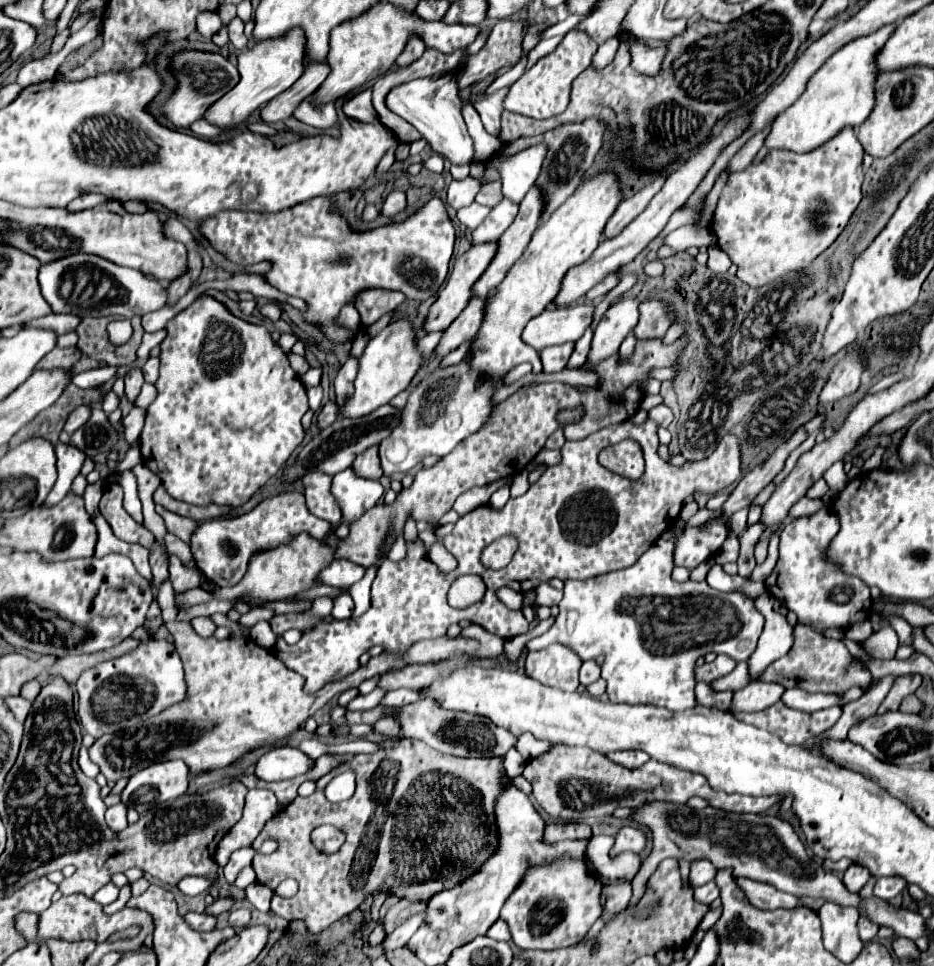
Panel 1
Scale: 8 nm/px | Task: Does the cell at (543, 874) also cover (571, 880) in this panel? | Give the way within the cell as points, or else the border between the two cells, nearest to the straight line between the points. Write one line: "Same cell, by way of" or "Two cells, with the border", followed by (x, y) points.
Same cell, by way of (558, 874)

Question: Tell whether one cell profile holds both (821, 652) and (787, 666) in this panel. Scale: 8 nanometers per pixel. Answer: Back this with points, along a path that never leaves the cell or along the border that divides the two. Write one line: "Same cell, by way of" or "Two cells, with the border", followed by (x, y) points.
Same cell, by way of (804, 657)

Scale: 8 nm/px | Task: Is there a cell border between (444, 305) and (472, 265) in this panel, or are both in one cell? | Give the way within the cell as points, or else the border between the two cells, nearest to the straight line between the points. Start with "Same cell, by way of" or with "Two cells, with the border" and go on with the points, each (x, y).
Same cell, by way of (463, 286)

